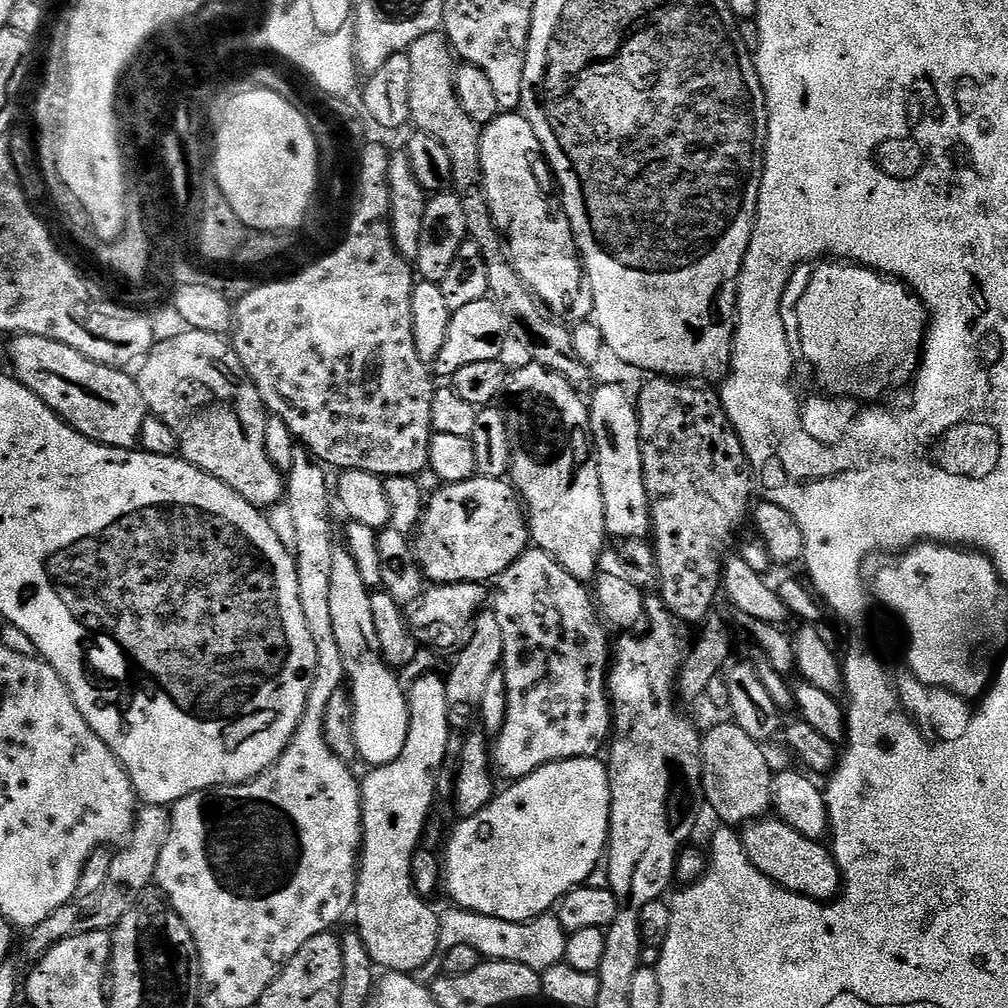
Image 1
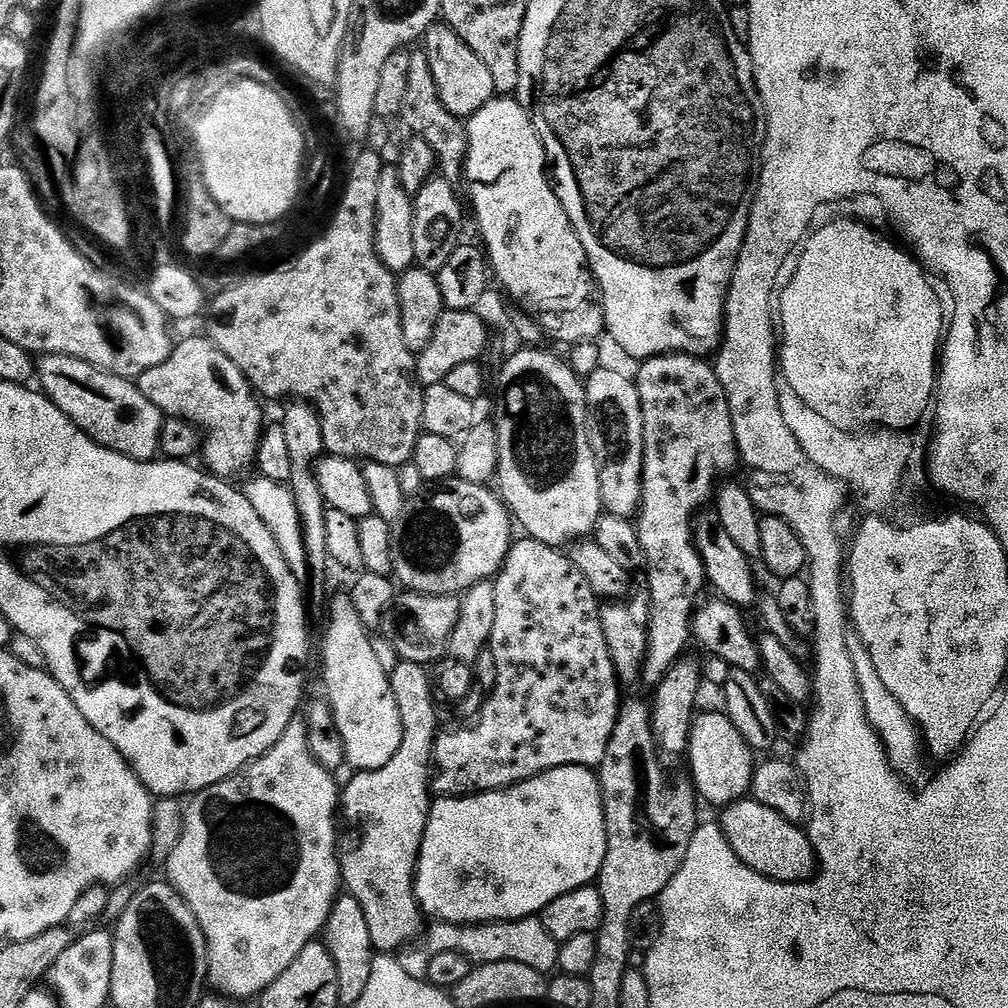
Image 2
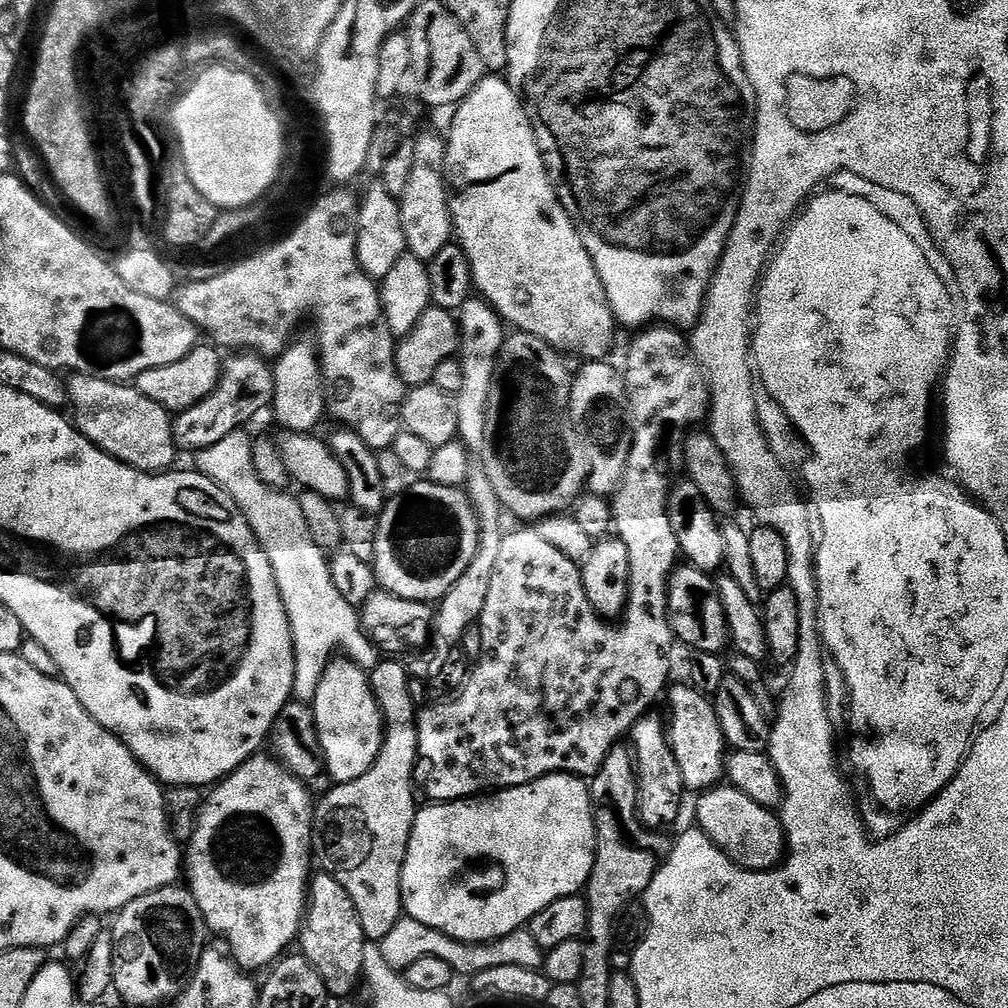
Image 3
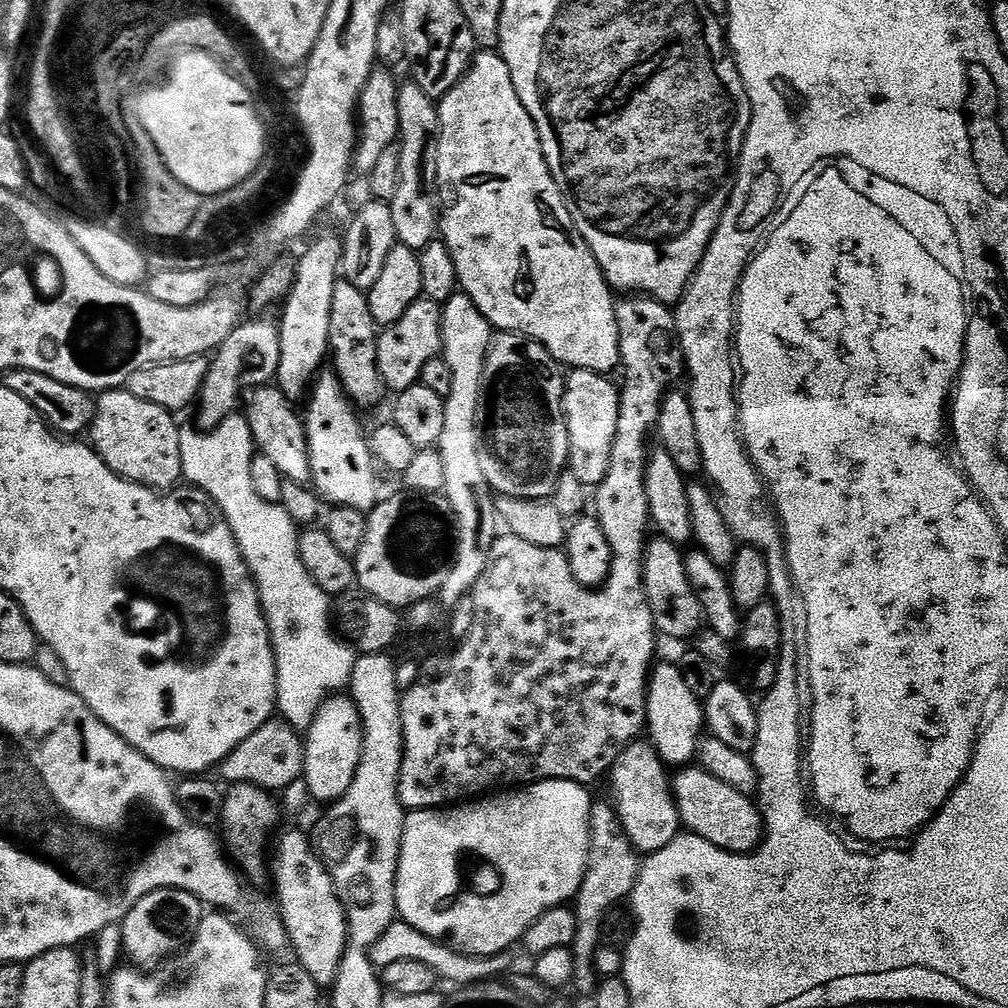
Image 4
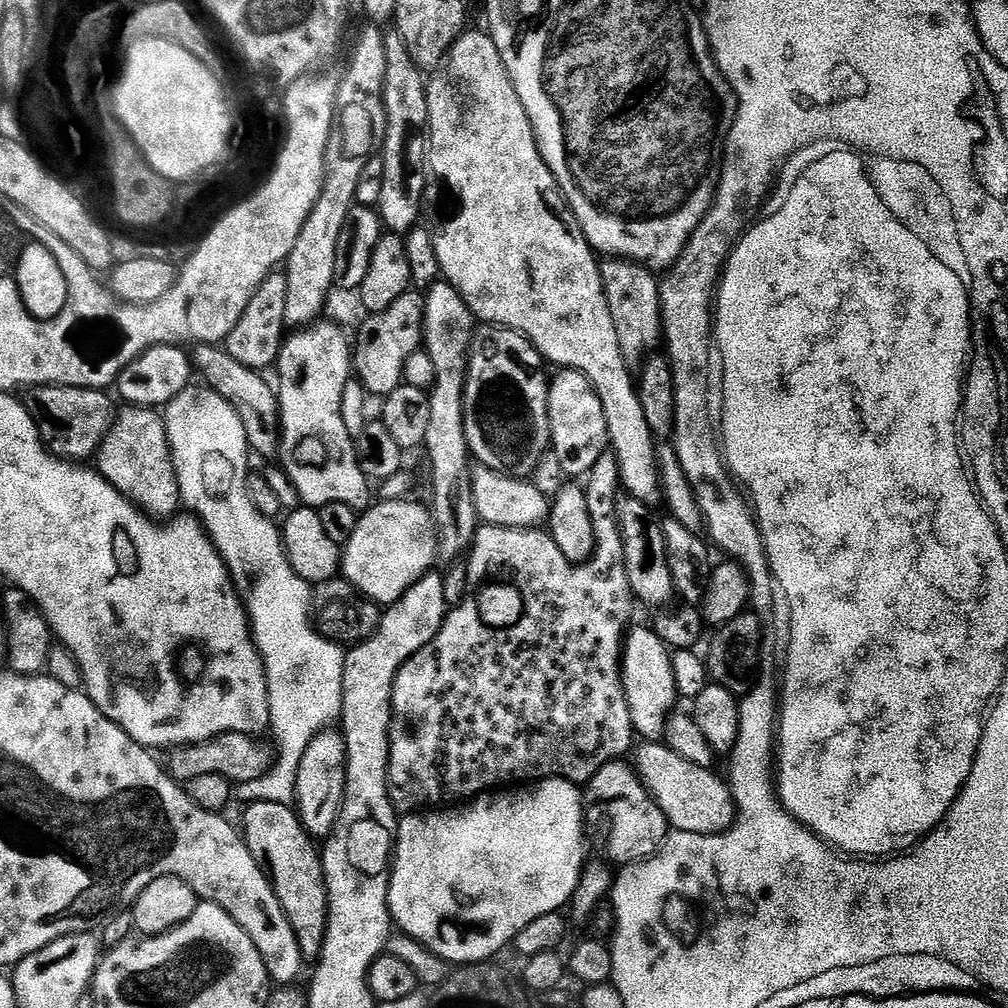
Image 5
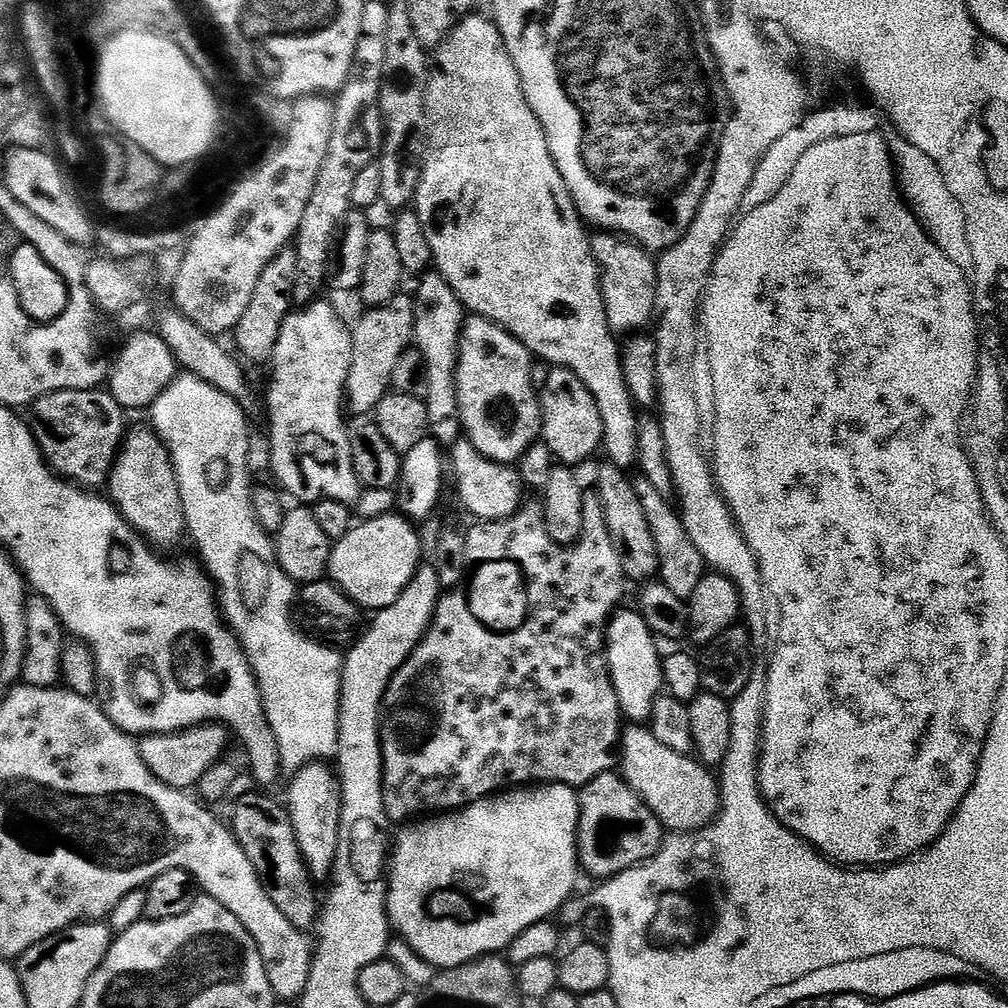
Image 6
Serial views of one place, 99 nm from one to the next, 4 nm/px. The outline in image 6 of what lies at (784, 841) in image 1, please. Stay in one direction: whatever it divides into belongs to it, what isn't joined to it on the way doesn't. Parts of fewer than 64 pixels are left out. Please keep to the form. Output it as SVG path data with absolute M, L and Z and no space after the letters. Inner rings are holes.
M625 727L618 752L622 757L622 764L624 760L624 768L622 767L624 781L644 799L644 805L659 818L660 823L669 833L696 832L699 828L704 828L712 823L716 815L720 813L720 785L717 777L713 773L711 776L708 773L711 771L701 764L699 759L678 754L674 750L670 750L670 746L662 746L662 742L658 742L658 738L654 738L651 727Z

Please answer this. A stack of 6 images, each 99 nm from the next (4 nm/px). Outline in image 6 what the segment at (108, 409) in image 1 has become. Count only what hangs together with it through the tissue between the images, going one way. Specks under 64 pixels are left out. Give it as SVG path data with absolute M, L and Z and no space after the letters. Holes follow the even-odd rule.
M151 427L136 428L133 432L131 429L125 435L106 488L112 491L110 499L126 522L130 522L132 529L140 533L153 549L172 548L180 539L185 539L184 507L178 490L176 468L168 447Z

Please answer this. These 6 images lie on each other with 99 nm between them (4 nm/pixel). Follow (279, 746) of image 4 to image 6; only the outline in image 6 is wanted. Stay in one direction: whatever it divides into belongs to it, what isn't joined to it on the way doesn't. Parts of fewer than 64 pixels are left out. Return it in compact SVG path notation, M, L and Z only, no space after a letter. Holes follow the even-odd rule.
M200 724L197 728L183 728L181 732L167 732L143 737L139 741L140 753L146 766L163 784L171 788L192 790L202 778L202 774L206 774L206 770L210 770L210 766L219 764L221 760L225 759L227 752L224 751L228 748L228 736L230 740L229 729L225 728L223 724Z

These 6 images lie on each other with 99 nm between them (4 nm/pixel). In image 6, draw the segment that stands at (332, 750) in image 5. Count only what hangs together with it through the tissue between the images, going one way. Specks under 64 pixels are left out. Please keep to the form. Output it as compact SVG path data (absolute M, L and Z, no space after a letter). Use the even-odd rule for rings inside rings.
M324 762L307 764L301 772L291 777L289 784L292 785L288 788L288 800L286 799L288 816L292 819L302 858L316 882L327 881L331 877L340 837L340 778L328 767Z

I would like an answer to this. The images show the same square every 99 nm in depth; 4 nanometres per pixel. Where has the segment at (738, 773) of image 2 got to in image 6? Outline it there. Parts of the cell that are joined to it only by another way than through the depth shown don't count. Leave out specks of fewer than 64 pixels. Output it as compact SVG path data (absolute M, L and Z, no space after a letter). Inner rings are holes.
M617 611L608 621L608 669L618 694L625 721L644 726L651 721L654 702L665 691L662 652L656 649L657 637L648 628L639 611Z

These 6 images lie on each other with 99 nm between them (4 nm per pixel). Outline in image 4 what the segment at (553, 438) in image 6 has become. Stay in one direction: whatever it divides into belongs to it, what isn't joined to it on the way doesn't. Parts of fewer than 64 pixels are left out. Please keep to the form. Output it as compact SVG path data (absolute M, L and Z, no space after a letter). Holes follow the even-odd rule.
M574 368L567 373L564 382L564 417L570 438L568 468L586 486L599 486L610 470L610 454L614 450L620 417L620 388L612 385L607 375L591 372L585 368Z

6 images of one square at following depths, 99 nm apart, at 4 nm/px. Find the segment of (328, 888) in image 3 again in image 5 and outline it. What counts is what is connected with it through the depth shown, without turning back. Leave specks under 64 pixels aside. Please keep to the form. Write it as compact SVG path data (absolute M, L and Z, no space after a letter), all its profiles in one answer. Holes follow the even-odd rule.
M254 800L247 806L249 808L244 812L244 828L242 827L244 842L250 854L254 854L254 862L258 862L258 866L268 873L274 894L294 930L294 938L298 938L298 950L302 950L305 961L319 961L328 933L328 887L324 881L321 849L317 841L308 835L304 821L300 819L295 807L265 800Z

